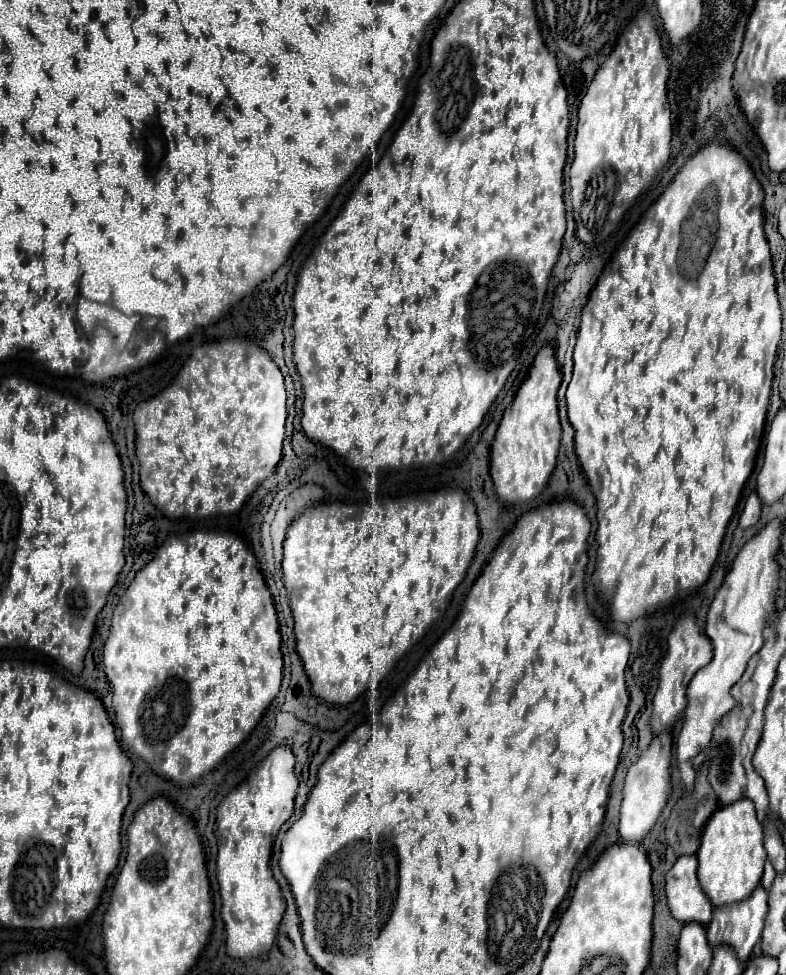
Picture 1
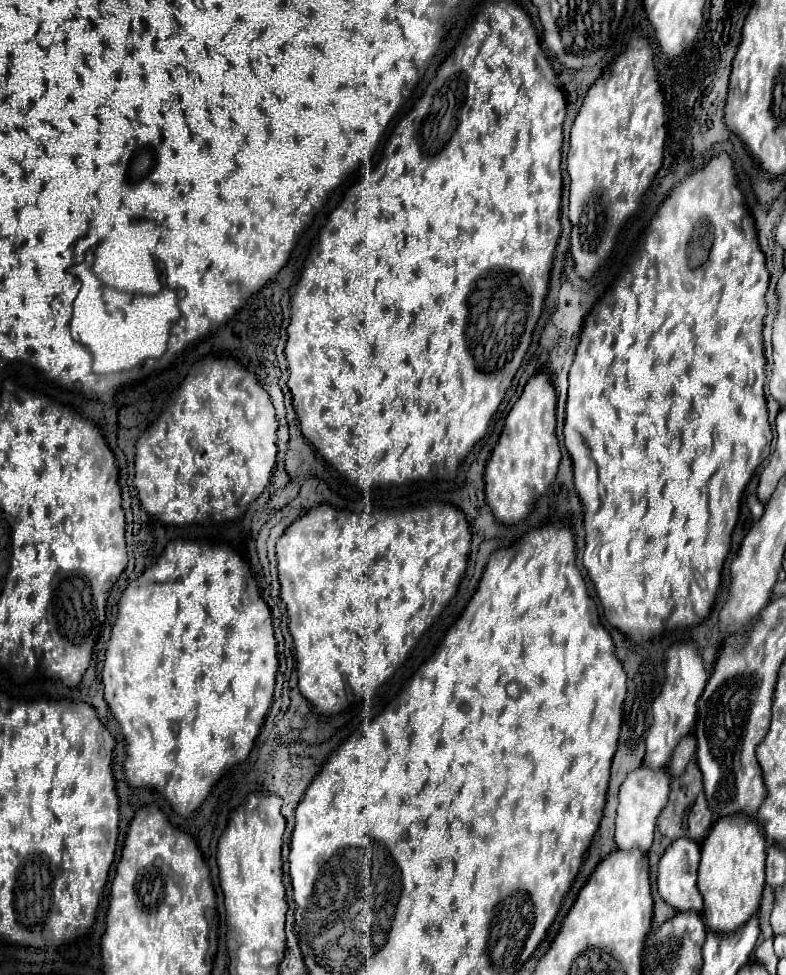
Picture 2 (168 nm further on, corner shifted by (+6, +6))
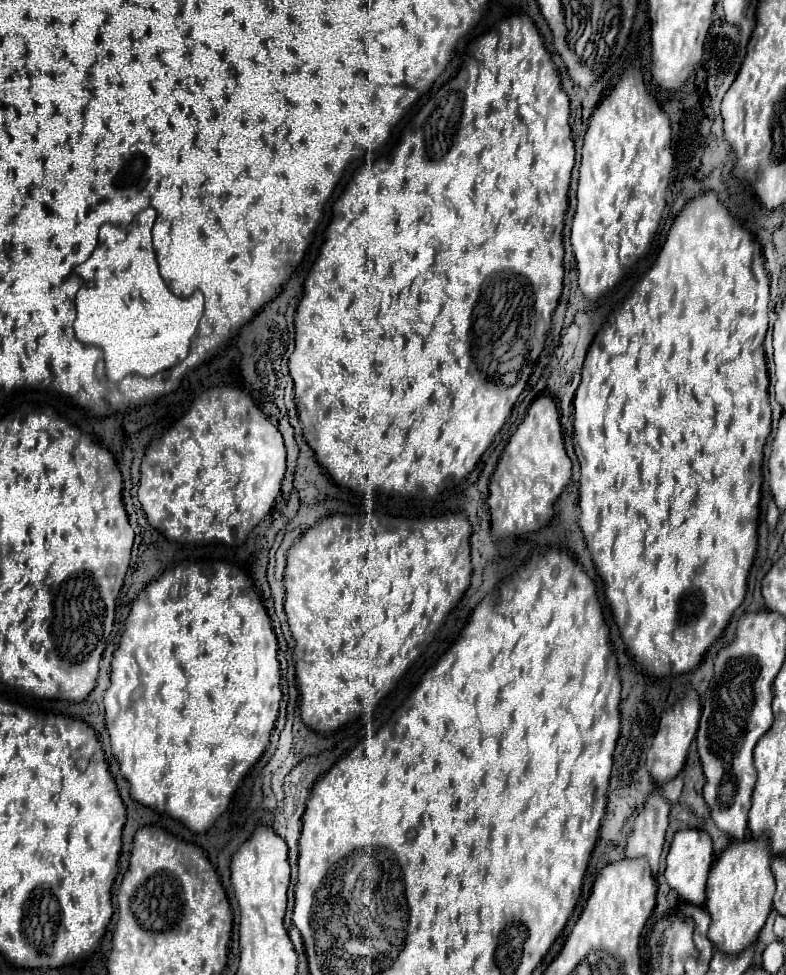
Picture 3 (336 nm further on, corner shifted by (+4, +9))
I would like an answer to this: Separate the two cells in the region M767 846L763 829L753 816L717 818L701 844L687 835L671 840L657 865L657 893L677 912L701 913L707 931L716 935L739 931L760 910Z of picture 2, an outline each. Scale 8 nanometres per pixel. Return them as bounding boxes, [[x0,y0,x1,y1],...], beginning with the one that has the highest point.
[[697,816,767,935],[657,837,703,912]]

